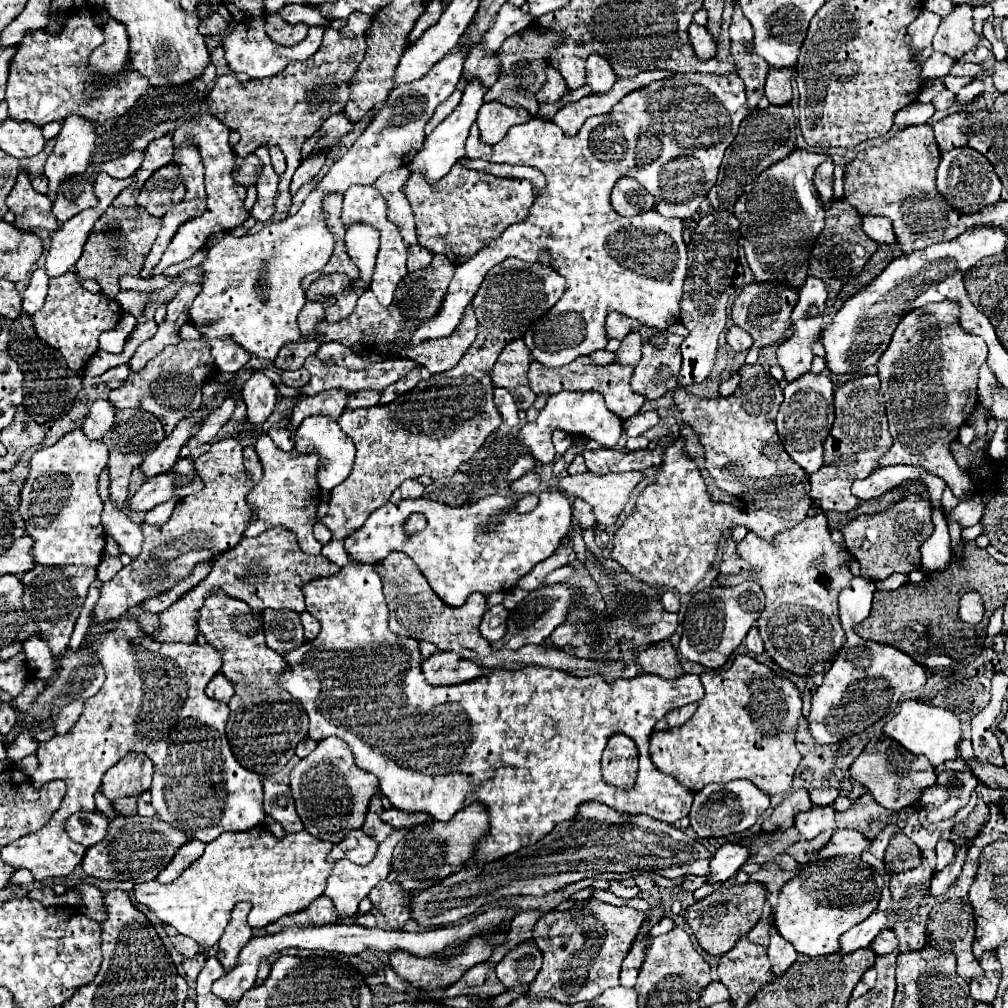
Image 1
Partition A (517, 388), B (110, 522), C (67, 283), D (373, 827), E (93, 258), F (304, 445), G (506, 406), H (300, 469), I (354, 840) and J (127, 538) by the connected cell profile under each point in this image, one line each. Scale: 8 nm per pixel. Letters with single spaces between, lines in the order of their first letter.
A
B J
C
D
E
F
G
H
I

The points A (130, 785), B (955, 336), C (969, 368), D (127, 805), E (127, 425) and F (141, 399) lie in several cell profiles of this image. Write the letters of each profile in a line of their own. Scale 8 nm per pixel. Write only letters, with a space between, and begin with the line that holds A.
A
B C
D
E
F

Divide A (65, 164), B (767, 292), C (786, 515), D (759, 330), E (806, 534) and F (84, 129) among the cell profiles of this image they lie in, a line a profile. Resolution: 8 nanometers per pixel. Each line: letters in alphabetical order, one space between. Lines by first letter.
A F
B D
C
E

